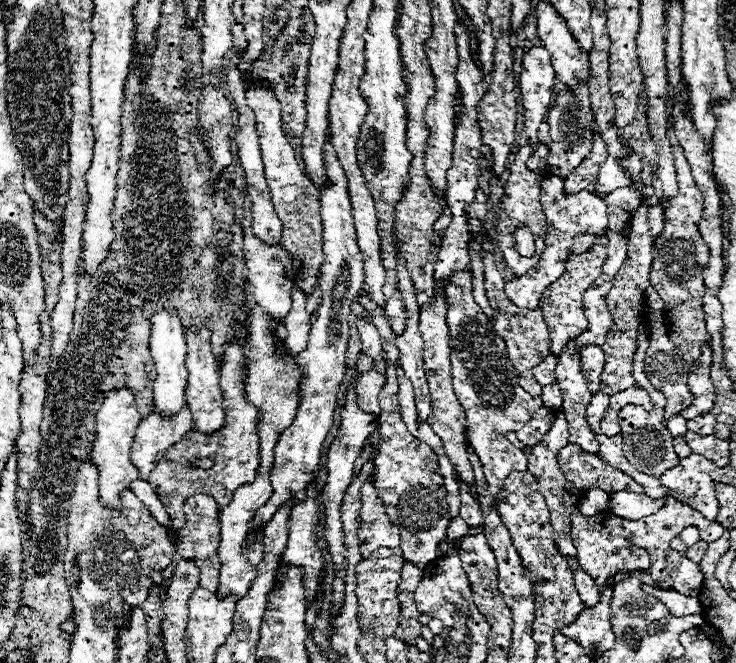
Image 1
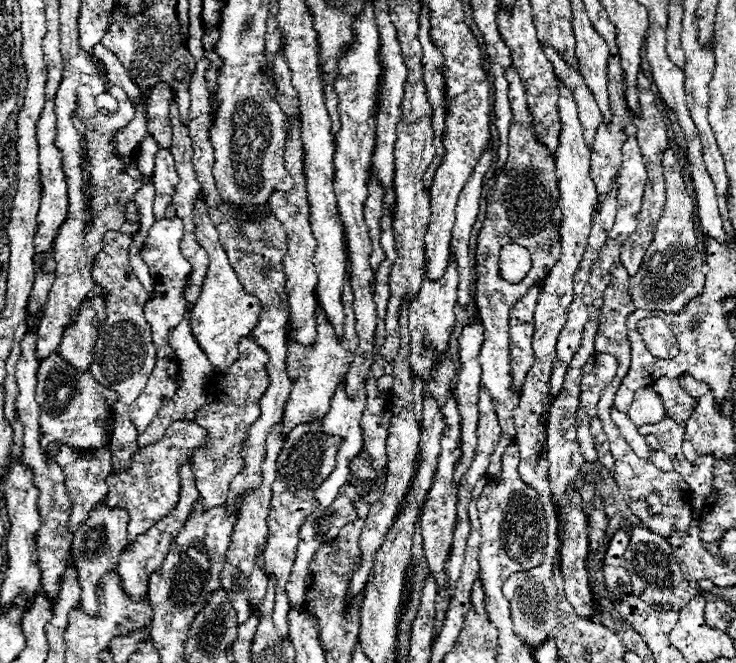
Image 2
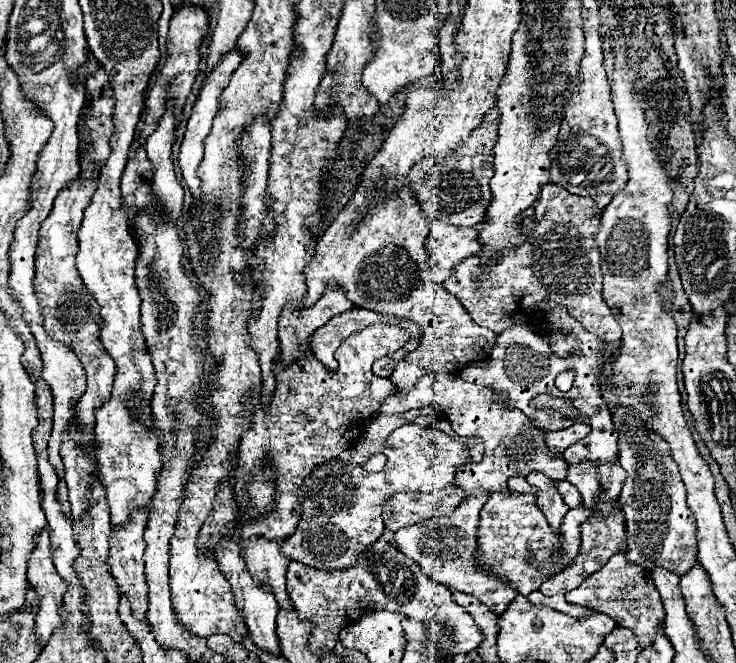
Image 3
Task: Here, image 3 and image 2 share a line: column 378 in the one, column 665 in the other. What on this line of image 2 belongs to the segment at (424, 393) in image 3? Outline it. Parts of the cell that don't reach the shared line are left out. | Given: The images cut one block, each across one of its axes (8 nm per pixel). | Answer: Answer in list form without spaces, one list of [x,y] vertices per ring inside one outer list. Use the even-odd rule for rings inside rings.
[[[640,388],[636,390],[636,396],[634,396],[634,402],[628,410],[628,418],[636,424],[636,426],[642,426],[642,424],[656,424],[658,420],[662,420],[666,414],[664,410],[664,404],[660,400],[660,396],[654,392],[654,388]]]

